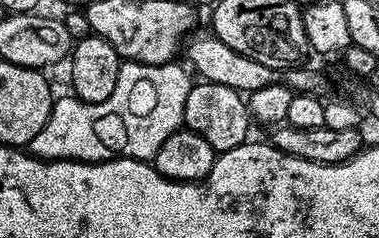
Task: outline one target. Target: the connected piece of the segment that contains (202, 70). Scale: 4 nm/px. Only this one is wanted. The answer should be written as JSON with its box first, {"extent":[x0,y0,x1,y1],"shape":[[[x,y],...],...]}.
{"extent":[184,32,326,96],"shape":[[[212,32],[197,34],[195,33],[185,43],[184,55],[186,54],[187,60],[185,59],[185,61],[192,67],[193,73],[203,82],[224,84],[246,96],[256,88],[264,88],[267,84],[276,84],[278,81],[282,81],[290,90],[299,94],[322,92],[326,86],[325,76],[317,74],[314,70],[305,70],[305,65],[299,64],[291,69],[283,70],[279,74],[279,71],[268,68],[268,64],[260,64],[256,60],[248,60],[248,56],[240,56],[240,52],[236,52],[236,48],[228,48],[228,44],[224,44],[224,40],[220,40]]]}

